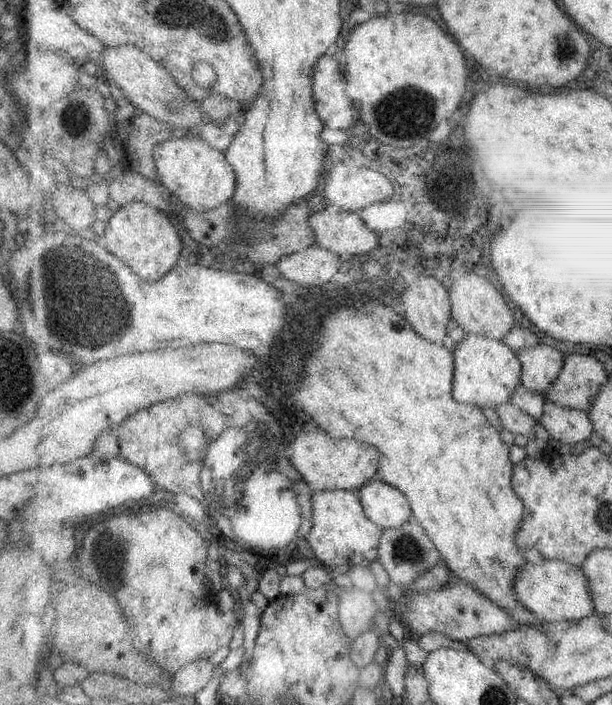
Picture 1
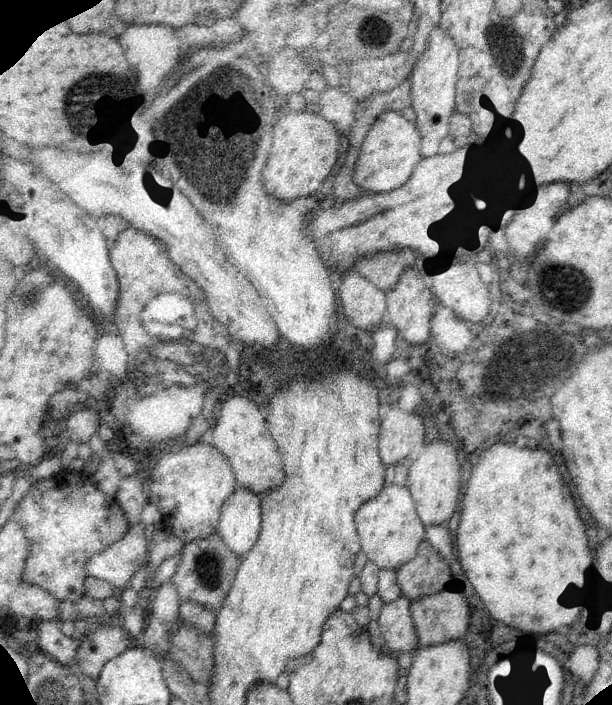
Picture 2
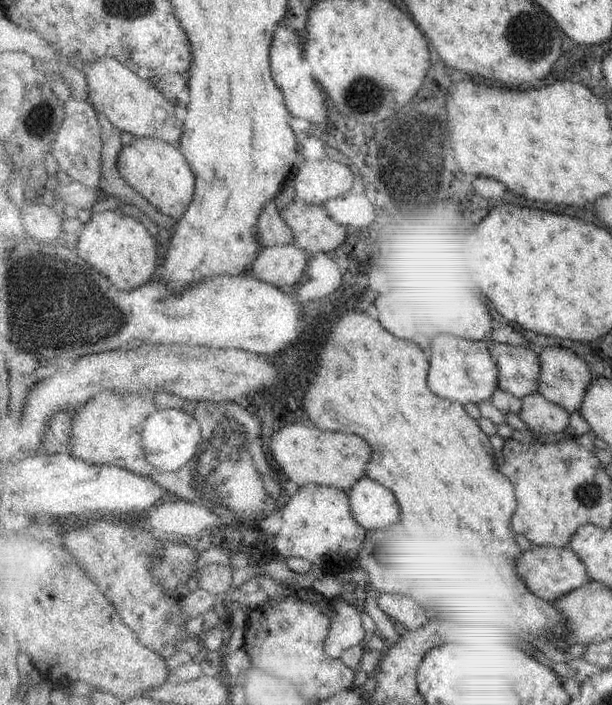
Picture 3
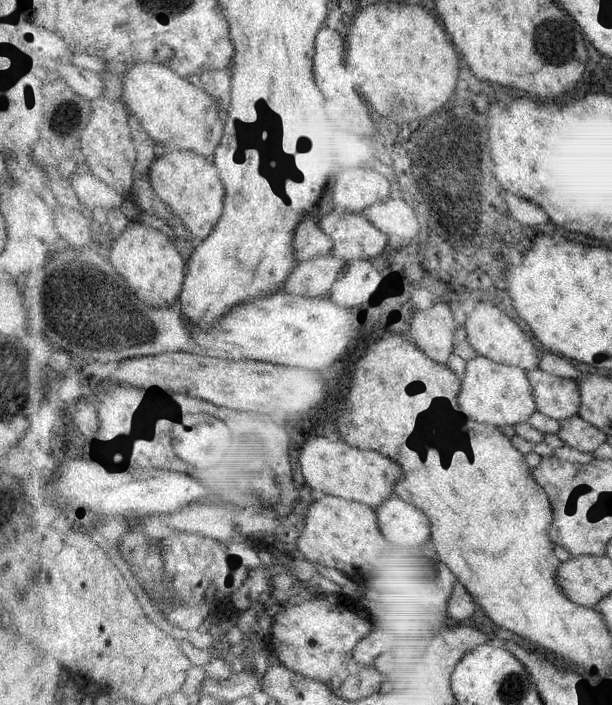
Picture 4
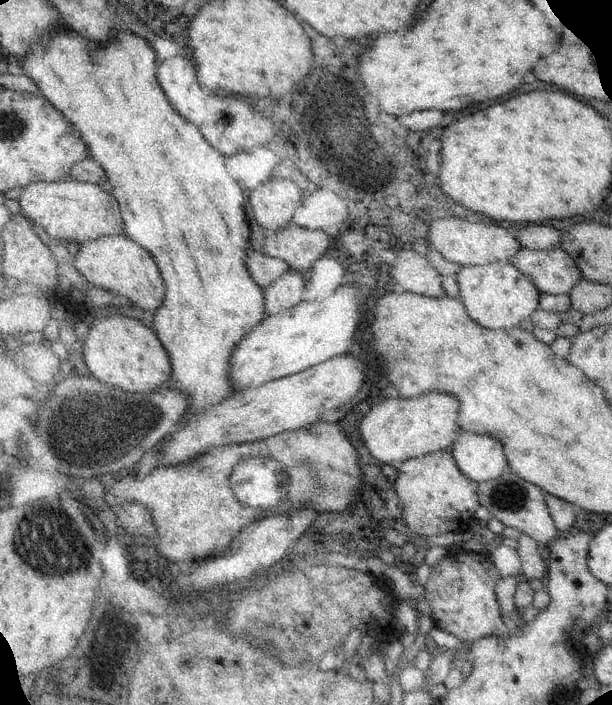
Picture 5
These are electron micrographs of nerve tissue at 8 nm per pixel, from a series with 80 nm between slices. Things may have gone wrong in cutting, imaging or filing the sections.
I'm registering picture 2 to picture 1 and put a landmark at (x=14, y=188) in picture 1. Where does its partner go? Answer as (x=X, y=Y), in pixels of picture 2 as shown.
(x=271, y=5)

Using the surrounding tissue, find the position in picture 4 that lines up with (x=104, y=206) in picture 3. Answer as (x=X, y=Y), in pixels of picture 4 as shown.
(x=134, y=214)

